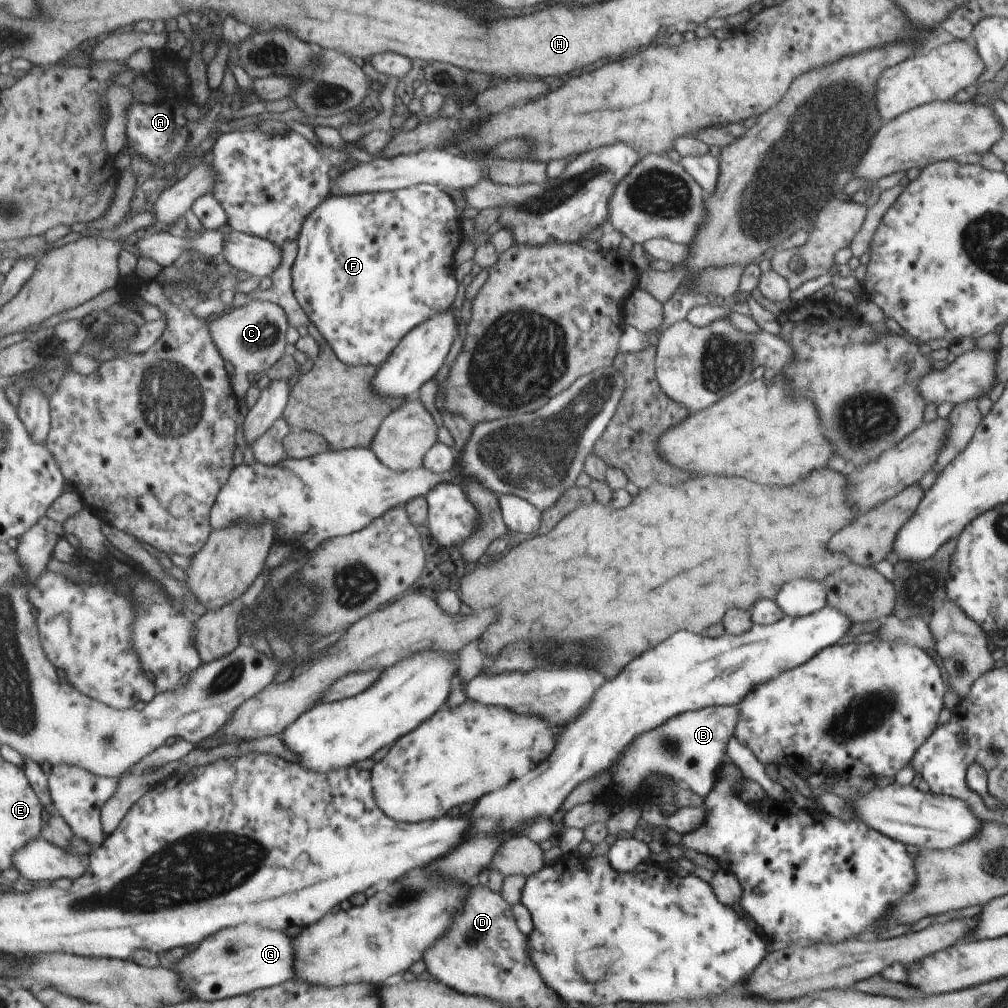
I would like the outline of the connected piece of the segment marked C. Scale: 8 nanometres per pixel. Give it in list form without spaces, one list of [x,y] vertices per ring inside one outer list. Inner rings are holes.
[[[249,300],[229,314],[222,315],[210,322],[209,330],[219,348],[223,360],[233,366],[235,372],[252,373],[261,376],[286,352],[290,320],[287,312],[278,304],[263,300]]]

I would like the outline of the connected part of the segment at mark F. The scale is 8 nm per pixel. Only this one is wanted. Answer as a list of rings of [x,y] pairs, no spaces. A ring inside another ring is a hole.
[[[420,183],[405,189],[393,191],[371,192],[358,194],[357,196],[331,197],[326,198],[303,223],[303,228],[298,238],[298,254],[291,270],[293,278],[293,290],[299,304],[307,312],[312,323],[323,333],[329,346],[337,353],[345,364],[353,366],[371,365],[378,366],[385,362],[389,355],[396,350],[397,343],[404,338],[416,324],[428,319],[429,316],[445,311],[457,292],[457,284],[453,278],[453,252],[463,240],[459,220],[457,220],[457,210],[451,202],[451,198],[445,194],[445,190],[439,189],[437,185]]]

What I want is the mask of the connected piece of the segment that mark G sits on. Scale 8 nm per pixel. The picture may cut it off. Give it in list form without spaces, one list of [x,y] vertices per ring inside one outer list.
[[[243,924],[243,926],[225,928],[209,936],[207,940],[199,943],[193,952],[188,953],[179,963],[174,964],[174,967],[177,972],[185,972],[183,978],[189,978],[189,986],[195,992],[195,996],[209,1002],[209,1000],[223,1000],[223,998],[233,998],[239,994],[249,994],[255,990],[265,990],[265,988],[295,980],[297,978],[295,964],[297,964],[295,936],[289,936],[285,930]]]

